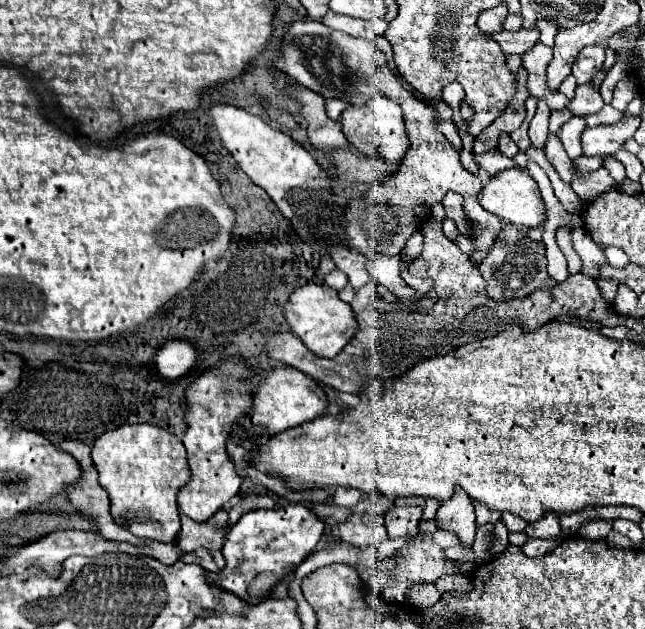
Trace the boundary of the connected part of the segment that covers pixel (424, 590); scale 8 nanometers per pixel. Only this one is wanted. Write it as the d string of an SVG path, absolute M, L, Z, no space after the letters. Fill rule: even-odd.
M410 582L406 600L410 600L418 608L428 608L440 600L440 590L434 582Z

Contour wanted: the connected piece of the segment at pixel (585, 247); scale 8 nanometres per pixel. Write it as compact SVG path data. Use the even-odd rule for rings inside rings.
M574 228L572 230L572 242L574 242L574 250L578 252L580 260L582 260L582 274L588 276L588 278L598 278L600 276L600 270L606 262L606 254L602 248L598 248L590 236L586 234L584 228Z

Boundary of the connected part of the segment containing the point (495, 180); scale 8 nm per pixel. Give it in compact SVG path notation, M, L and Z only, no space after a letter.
M508 168L500 170L496 176L490 178L490 182L482 188L478 196L484 210L488 210L494 216L500 216L504 220L510 220L512 224L522 226L538 226L544 220L544 204L538 192L536 182L530 178L528 172L522 172L520 168Z

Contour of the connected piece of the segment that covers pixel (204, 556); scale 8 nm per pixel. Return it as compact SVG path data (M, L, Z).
M200 548L200 550L194 550L194 552L190 552L190 554L182 554L180 558L182 558L184 562L198 564L198 566L202 566L202 568L206 568L206 570L214 572L214 574L220 570L220 568L216 566L216 562L214 562L212 554L208 552L208 548Z

